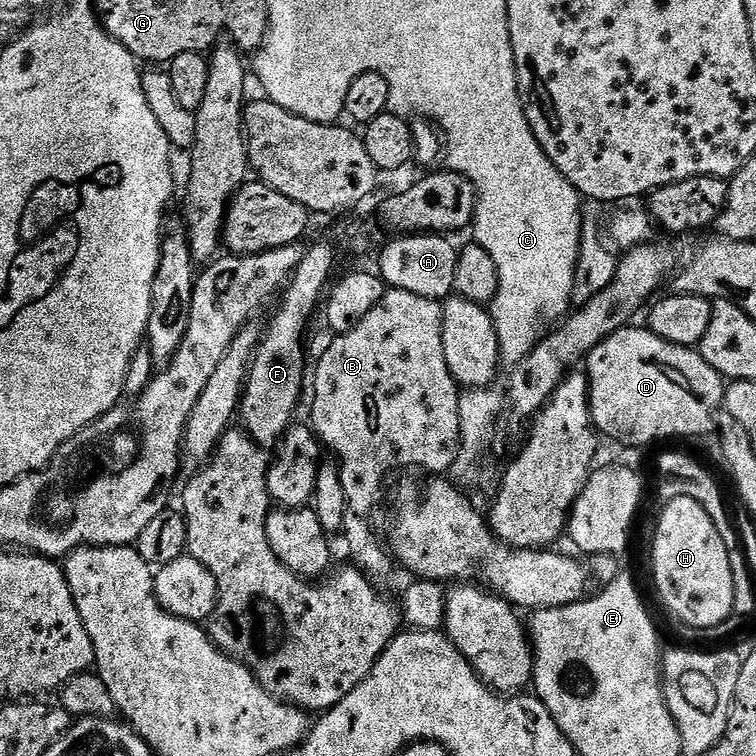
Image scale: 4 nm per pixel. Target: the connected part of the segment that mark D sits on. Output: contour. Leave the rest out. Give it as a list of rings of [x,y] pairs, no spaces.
[[[629,326],[610,334],[593,350],[586,361],[588,400],[593,423],[601,437],[609,436],[620,444],[644,448],[655,440],[672,440],[675,436],[704,436],[715,429],[726,404],[726,381],[700,357],[696,348],[683,348],[666,342],[647,327]]]

